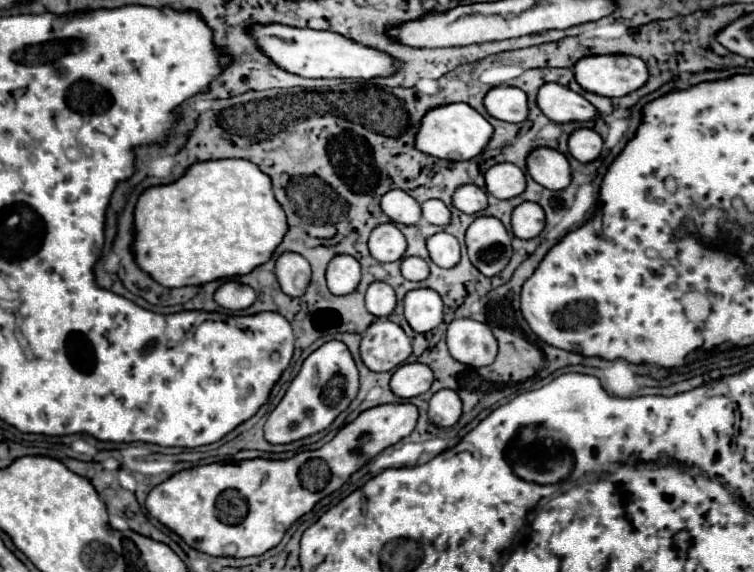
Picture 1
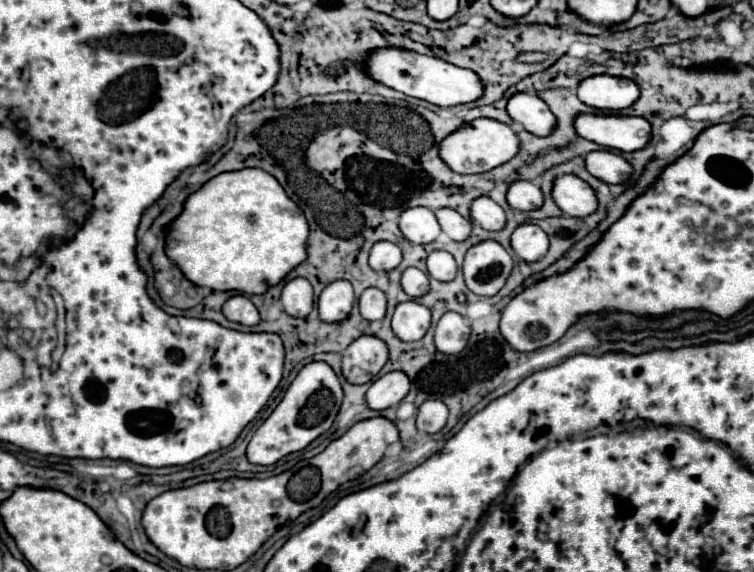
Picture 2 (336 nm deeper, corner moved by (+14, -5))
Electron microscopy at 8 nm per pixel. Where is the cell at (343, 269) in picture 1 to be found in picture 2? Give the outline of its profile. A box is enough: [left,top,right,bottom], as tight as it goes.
[319,280,353,322]

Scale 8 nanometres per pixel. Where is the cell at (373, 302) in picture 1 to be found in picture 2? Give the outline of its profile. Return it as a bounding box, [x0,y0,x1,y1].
[359,288,387,320]

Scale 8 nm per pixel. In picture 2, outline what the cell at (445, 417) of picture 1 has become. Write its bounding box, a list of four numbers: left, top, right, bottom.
[417,400,449,434]

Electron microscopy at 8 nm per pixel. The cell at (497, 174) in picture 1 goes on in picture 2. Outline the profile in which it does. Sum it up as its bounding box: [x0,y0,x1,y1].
[507,180,543,210]

